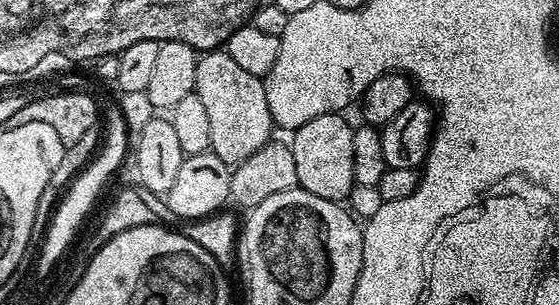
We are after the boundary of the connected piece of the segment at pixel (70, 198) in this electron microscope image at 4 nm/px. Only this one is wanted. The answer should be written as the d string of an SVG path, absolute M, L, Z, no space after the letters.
M113 102L107 104L106 107L104 105L103 117L104 120L106 117L107 125L105 124L103 129L104 139L102 145L91 162L75 176L66 188L64 195L60 198L50 218L43 244L38 252L40 255L37 261L37 271L41 275L49 274L64 255L83 221L90 213L99 193L111 175L122 165L125 155L129 151L129 135L120 104Z

